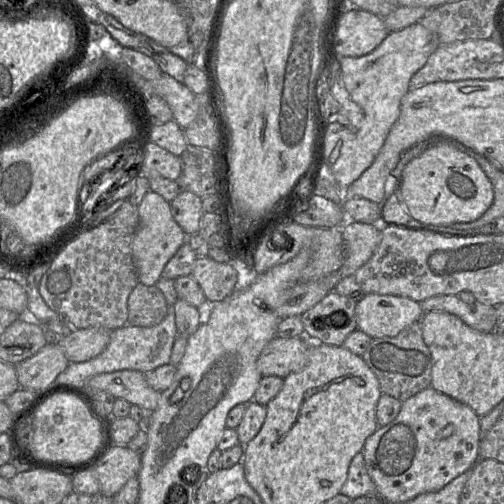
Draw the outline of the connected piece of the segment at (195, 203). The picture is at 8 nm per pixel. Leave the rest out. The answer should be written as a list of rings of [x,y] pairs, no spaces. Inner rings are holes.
[[[181,190],[170,202],[170,207],[175,221],[187,237],[199,232],[201,217],[204,214],[202,198],[193,192]]]

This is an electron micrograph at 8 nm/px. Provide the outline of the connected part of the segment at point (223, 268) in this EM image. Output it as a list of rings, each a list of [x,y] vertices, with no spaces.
[[[197,258],[191,275],[203,290],[207,305],[219,303],[235,291],[237,272],[229,263]]]

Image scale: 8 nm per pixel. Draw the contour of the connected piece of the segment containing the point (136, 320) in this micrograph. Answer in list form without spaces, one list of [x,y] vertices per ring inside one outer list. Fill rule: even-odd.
[[[138,282],[128,298],[128,323],[138,327],[153,327],[160,324],[166,317],[169,305],[165,296],[156,285],[146,286]]]

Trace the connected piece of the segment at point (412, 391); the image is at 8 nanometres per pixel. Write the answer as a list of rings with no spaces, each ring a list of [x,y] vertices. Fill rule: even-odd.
[[[420,321],[413,323],[395,337],[372,339],[362,357],[377,376],[382,393],[401,402],[431,386],[432,356],[424,342]]]

